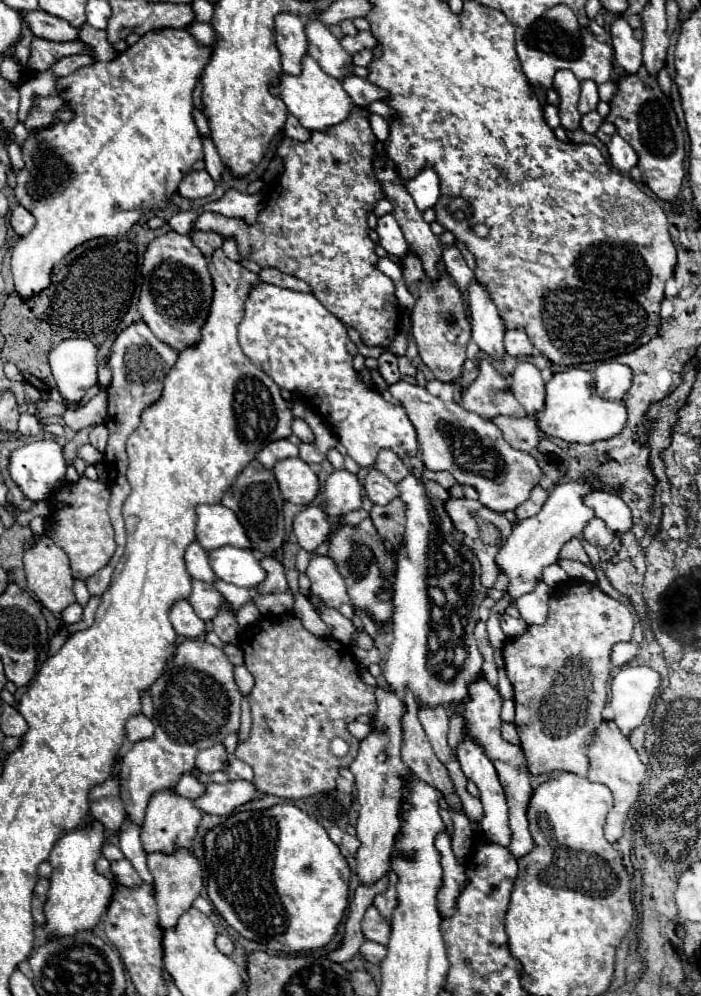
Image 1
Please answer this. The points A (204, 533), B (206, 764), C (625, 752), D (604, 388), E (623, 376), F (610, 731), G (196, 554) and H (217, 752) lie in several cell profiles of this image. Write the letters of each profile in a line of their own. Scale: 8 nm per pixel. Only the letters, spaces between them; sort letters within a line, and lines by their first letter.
A
B H
C F
D E
G

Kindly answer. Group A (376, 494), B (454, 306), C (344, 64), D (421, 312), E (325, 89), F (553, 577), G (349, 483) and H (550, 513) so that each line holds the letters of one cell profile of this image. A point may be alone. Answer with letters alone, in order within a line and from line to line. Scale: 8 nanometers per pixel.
A
B D
C
E
F
G
H

